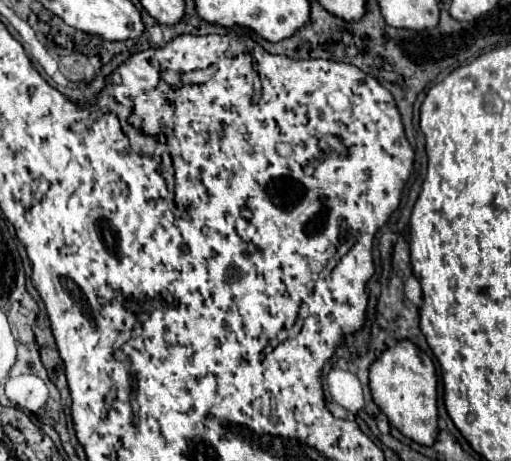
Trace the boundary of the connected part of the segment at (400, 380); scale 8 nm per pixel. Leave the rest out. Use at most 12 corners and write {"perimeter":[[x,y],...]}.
{"perimeter":[[411,341],[371,365],[375,405],[407,439],[437,439],[437,373]]}

